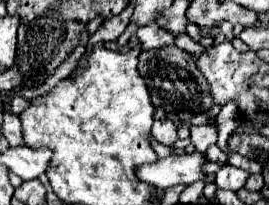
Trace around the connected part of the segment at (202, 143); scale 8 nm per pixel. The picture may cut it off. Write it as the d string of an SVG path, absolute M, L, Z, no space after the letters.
M202 124L202 126L190 126L190 142L196 152L206 152L212 144L216 144L218 128L216 124Z

